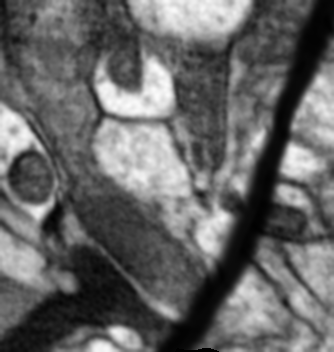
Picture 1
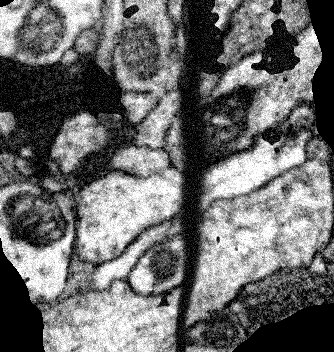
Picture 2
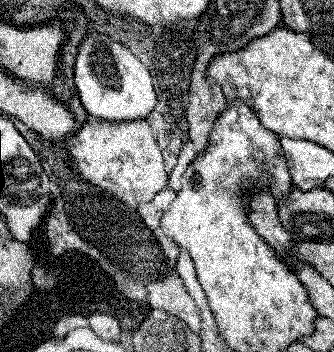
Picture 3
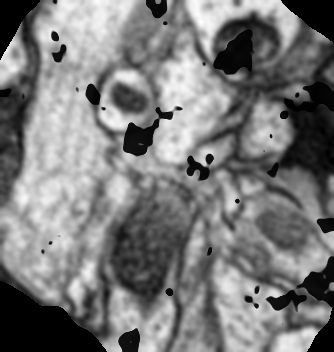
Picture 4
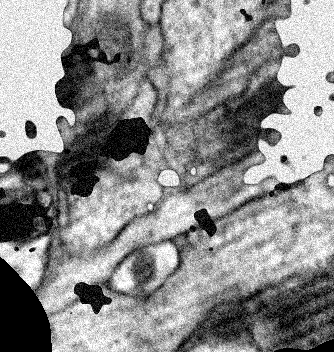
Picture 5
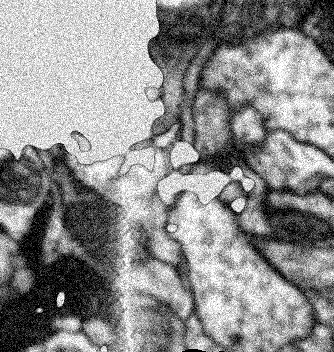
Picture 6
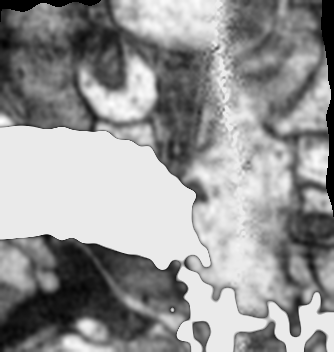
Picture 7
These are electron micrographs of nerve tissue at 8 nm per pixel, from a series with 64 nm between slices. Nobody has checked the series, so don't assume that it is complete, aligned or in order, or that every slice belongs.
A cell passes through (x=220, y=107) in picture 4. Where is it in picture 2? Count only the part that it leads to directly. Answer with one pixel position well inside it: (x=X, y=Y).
(x=111, y=210)

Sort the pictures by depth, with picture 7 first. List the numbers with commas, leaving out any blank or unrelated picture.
7, 1, 3, 6, 5, 2, 4

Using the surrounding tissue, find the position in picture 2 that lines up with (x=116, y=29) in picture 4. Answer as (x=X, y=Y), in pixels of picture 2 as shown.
(x=118, y=318)

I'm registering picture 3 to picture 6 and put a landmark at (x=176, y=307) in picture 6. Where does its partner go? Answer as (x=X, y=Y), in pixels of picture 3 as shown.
(x=185, y=313)

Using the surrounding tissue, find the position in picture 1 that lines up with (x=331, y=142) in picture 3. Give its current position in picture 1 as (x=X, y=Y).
(x=313, y=143)

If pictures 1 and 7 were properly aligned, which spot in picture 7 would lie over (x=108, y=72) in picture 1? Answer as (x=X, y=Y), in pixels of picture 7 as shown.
(x=94, y=74)

